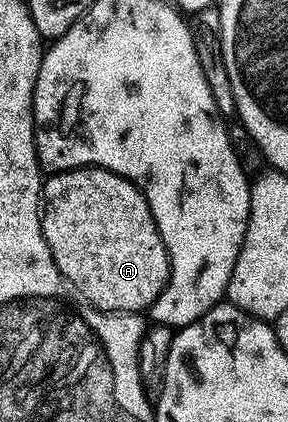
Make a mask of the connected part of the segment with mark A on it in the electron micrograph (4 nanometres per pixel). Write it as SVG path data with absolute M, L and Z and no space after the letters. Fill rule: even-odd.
M83 167L51 172L45 178L42 195L42 234L54 266L75 294L103 313L149 310L170 278L170 256L141 188L110 169Z

